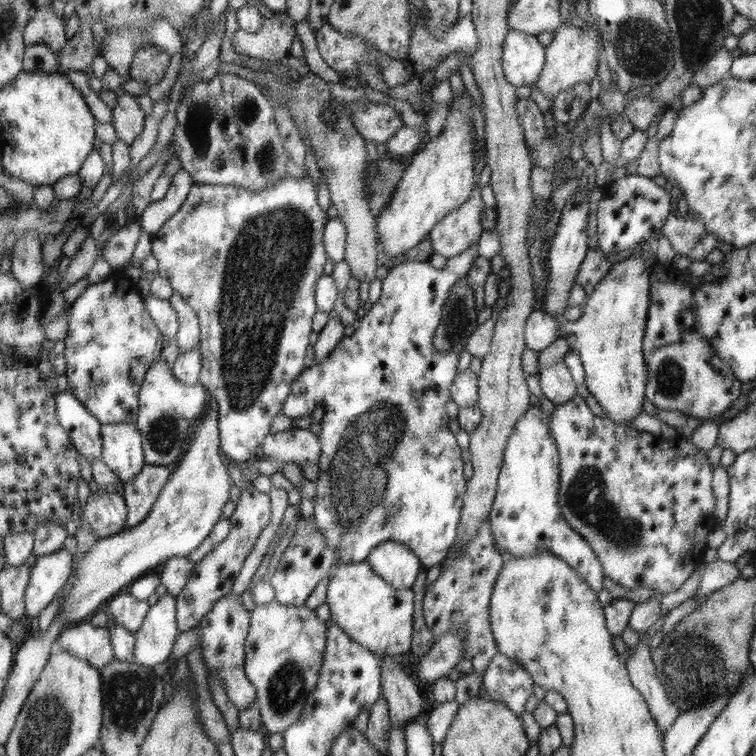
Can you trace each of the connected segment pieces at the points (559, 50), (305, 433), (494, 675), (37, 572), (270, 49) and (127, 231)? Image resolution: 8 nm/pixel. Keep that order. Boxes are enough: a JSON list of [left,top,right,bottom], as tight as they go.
[[535,24,602,101],[259,427,322,470],[482,652,535,715],[25,548,72,617],[232,11,295,63],[101,220,141,268]]

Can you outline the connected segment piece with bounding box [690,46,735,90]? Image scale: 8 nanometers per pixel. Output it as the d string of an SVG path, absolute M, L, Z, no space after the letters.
M726 47L719 48L700 70L695 71L690 85L704 90L708 86L717 84L730 72L734 59Z

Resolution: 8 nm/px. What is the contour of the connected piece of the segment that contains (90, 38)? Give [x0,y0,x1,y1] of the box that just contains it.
[56,23,100,72]

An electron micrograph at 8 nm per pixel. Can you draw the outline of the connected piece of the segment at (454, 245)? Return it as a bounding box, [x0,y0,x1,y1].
[428,188,483,258]

